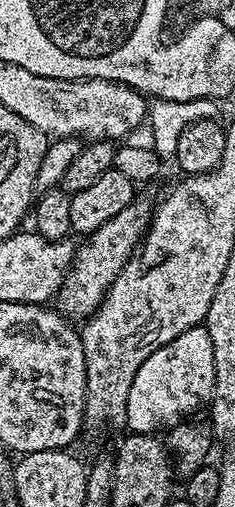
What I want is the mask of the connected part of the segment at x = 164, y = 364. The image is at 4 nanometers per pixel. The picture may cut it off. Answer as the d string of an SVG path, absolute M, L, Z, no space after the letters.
M206 327L190 328L185 334L177 334L173 342L153 350L137 378L133 378L133 387L129 389L126 427L131 432L159 434L170 430L188 419L190 412L206 405L213 394L215 385L215 367L213 366L213 342Z

